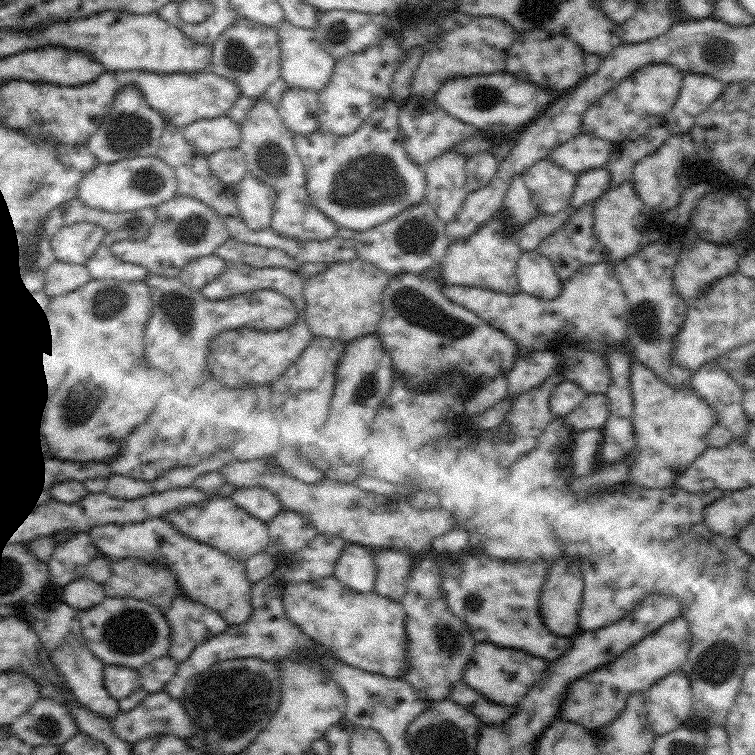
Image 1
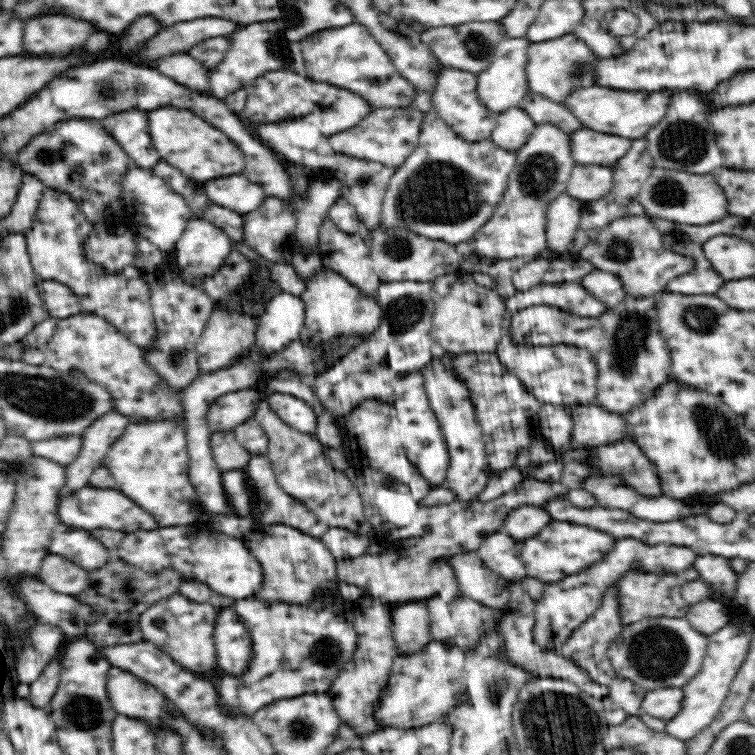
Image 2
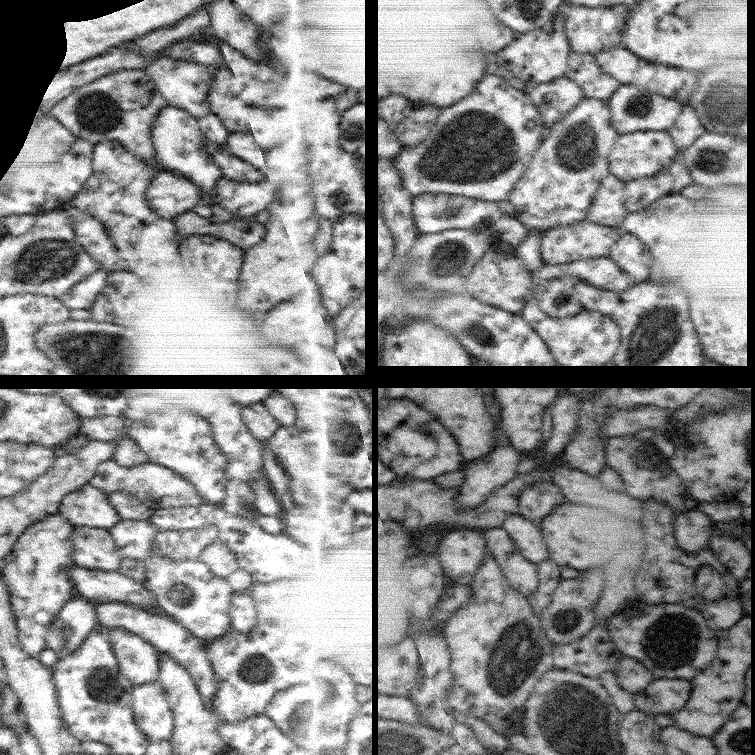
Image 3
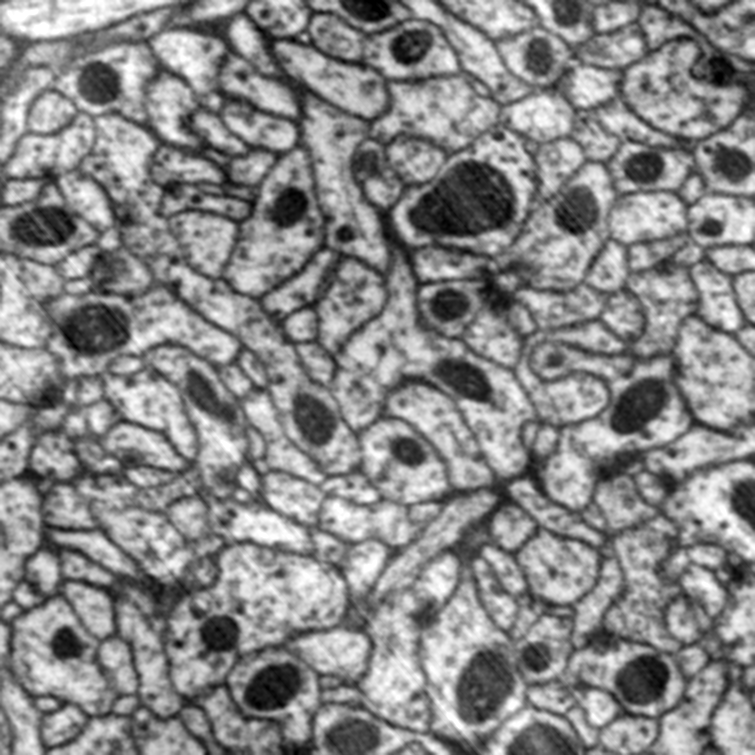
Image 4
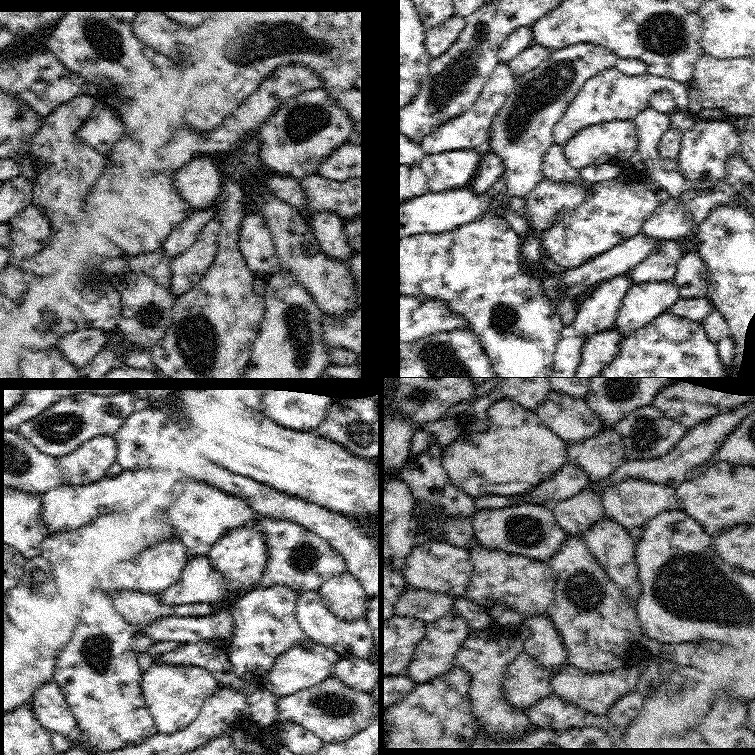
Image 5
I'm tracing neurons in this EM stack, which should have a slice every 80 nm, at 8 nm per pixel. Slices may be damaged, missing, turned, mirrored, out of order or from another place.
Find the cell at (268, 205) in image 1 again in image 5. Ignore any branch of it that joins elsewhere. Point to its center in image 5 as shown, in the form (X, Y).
(540, 640)

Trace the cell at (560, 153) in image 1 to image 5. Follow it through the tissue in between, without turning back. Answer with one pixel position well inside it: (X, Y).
(159, 566)

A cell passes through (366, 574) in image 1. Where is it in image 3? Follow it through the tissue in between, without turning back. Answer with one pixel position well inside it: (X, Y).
(460, 553)

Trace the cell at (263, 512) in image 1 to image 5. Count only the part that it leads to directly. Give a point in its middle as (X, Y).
(198, 184)

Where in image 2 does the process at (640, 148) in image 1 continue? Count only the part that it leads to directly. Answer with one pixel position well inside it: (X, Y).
(193, 193)

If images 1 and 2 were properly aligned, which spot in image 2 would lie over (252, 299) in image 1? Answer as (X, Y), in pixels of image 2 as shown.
(558, 312)

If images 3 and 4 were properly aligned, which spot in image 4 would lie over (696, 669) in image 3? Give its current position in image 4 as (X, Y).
(665, 710)

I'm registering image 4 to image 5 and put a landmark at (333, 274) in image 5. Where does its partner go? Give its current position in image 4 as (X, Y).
(360, 595)

